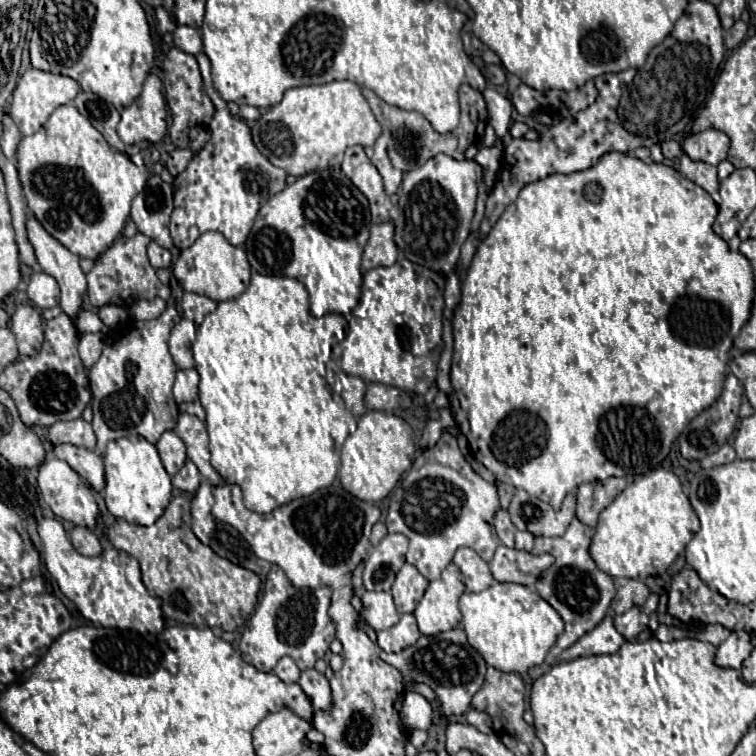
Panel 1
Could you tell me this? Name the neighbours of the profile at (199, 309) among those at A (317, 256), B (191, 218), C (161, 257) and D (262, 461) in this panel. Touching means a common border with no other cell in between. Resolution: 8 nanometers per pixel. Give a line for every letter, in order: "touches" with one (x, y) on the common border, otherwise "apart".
A: apart
B: apart
C: apart
D: touches (207, 314)

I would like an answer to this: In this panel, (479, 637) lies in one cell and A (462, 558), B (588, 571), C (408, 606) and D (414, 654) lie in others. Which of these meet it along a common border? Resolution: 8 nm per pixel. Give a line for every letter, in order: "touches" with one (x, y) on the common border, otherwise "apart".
A: touches (481, 590)
B: touches (552, 608)
C: apart
D: touches (473, 646)

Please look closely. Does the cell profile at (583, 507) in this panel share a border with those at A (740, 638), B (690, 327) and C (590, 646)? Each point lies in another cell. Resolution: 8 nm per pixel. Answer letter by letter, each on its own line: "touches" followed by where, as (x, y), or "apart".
A: apart
B: touches (600, 480)
C: apart

